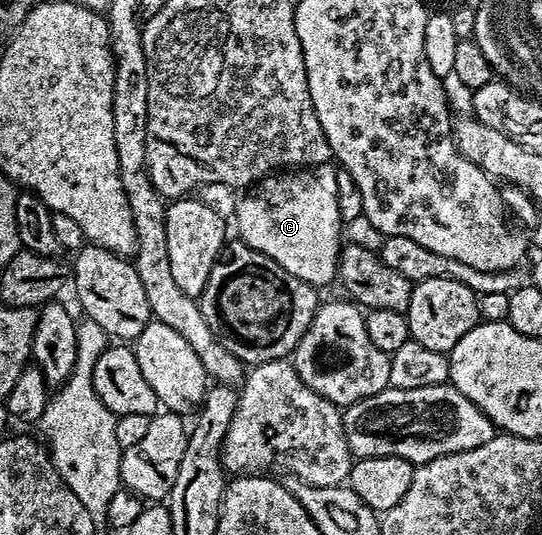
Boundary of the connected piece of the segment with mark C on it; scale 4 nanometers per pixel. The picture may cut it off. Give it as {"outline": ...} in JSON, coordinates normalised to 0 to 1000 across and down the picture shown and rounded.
{"outline":[[[611,305],[577,307],[474,336],[441,368],[435,385],[432,417],[443,432],[441,447],[491,475],[491,482],[506,482],[520,505],[557,527],[592,535],[618,525],[631,462],[620,325],[622,316]]]}

